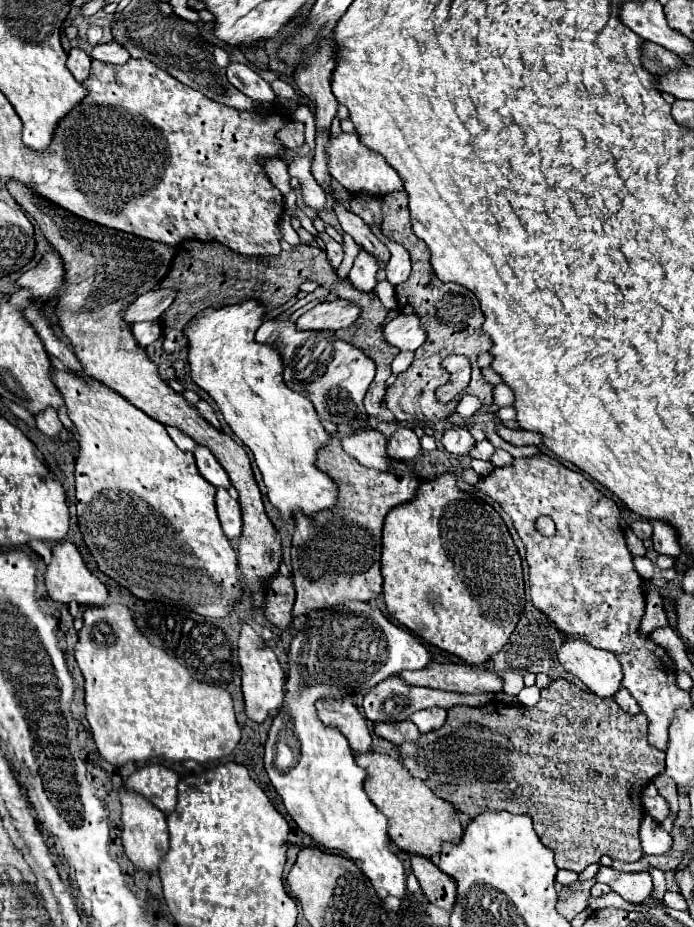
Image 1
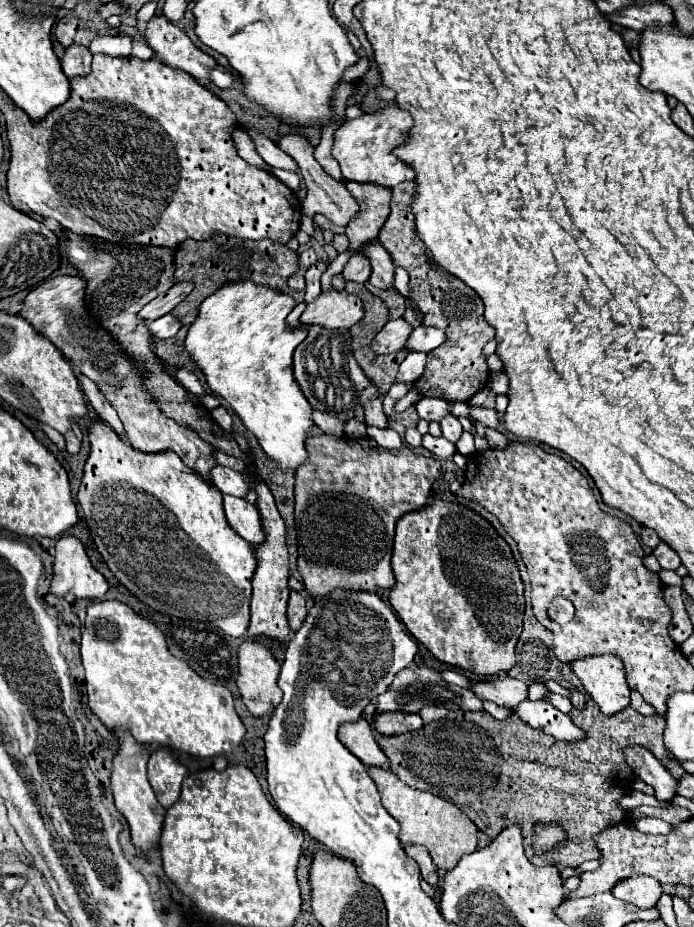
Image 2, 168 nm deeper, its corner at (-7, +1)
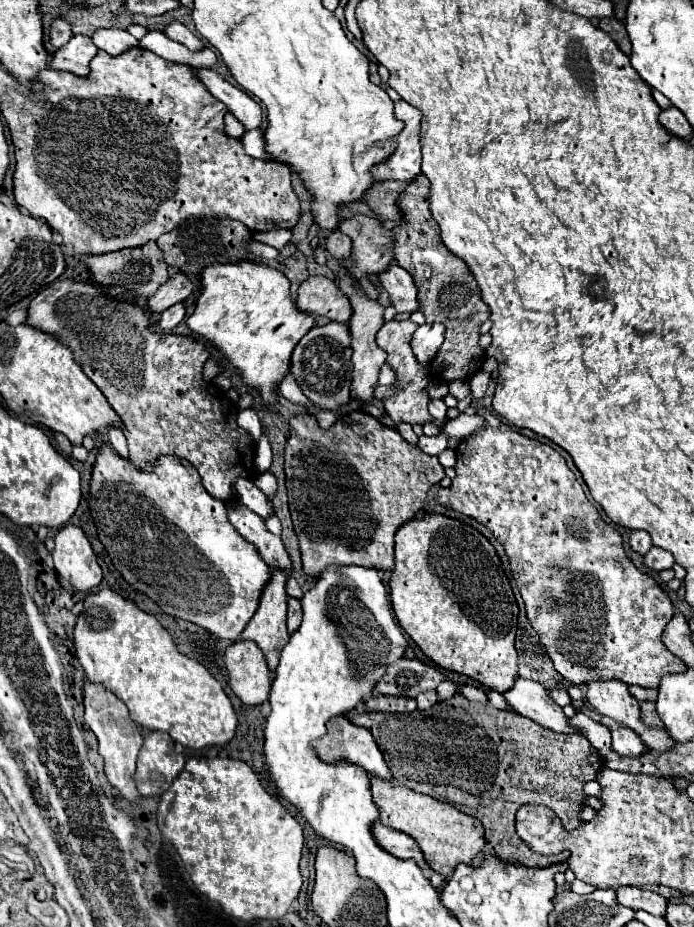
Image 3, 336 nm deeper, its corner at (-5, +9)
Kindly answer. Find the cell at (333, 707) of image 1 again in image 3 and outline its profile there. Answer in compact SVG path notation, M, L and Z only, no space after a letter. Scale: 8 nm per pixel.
M343 715L327 721L327 733L321 741L317 741L315 749L323 761L347 759L363 767L369 775L391 779L389 767L385 765L373 735L367 729L353 725Z

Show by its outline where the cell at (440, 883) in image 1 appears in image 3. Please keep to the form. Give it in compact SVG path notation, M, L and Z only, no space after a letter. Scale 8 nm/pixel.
M381 823L375 829L375 837L377 837L377 841L381 841L381 847L385 851L389 851L389 853L393 853L397 857L403 857L403 859L413 857L417 861L417 865L423 869L423 873L431 875L431 867L427 865L427 861L423 857L423 851L419 849L419 845L417 845L417 841L413 837L409 837L409 835L401 833L401 831L393 831L393 829L389 829L389 827L381 825Z

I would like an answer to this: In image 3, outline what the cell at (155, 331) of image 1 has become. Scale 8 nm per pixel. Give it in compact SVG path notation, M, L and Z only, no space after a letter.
M183 303L171 305L169 309L165 309L165 311L161 313L159 327L161 327L163 331L171 331L177 323L181 323L181 321L183 321L183 317L185 317L185 307L183 307Z

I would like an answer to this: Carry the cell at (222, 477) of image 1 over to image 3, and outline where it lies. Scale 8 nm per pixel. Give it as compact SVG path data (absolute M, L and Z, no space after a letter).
M237 477L235 483L233 483L233 491L237 495L237 501L245 503L249 509L253 509L255 513L259 513L261 517L267 517L273 509L271 509L271 503L267 499L267 495L263 495L251 479L247 477Z

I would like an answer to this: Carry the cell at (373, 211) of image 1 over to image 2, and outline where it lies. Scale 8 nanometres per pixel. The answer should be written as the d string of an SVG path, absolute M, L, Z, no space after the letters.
M347 183L347 189L359 203L359 215L345 229L351 241L349 249L357 249L361 243L375 239L387 221L391 189L373 183Z

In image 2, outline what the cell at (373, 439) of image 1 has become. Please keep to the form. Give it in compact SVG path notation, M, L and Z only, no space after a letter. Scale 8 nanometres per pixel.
M371 383L359 397L359 403L365 409L365 423L375 427L387 427L387 417L383 413L383 397L379 397L379 389Z

